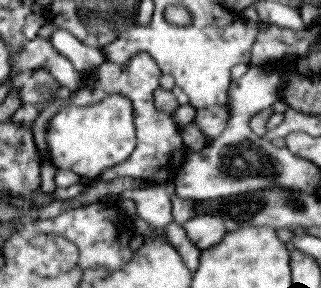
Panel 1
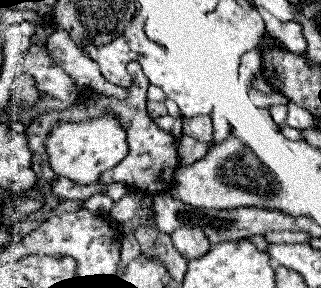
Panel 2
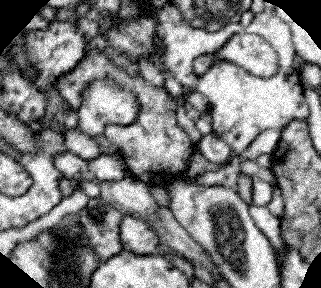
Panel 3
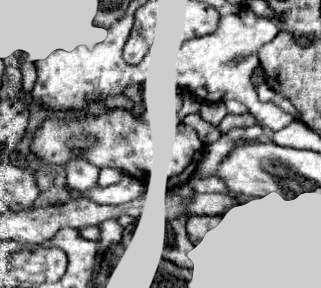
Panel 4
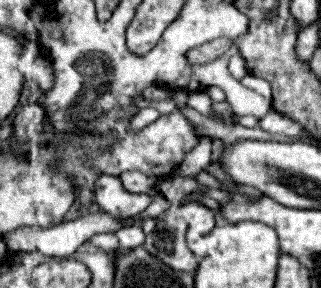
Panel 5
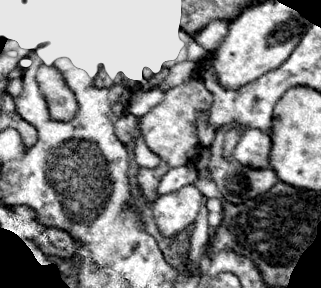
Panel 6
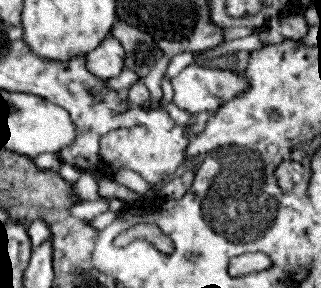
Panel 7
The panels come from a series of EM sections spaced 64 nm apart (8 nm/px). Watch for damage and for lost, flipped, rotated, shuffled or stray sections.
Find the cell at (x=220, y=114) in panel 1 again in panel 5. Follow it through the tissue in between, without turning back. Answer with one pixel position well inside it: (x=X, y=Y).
(x=200, y=101)

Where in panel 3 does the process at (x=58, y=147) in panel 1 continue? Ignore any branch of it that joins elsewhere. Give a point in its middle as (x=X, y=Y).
(x=104, y=102)

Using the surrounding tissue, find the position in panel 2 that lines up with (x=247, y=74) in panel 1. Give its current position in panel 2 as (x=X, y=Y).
(x=256, y=66)

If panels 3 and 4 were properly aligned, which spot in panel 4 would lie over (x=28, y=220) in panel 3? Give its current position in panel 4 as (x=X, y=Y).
(x=85, y=283)

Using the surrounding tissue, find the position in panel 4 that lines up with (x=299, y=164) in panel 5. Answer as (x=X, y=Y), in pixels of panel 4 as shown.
(x=315, y=174)

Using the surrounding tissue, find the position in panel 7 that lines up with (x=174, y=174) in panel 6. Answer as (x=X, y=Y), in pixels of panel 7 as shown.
(x=169, y=111)

